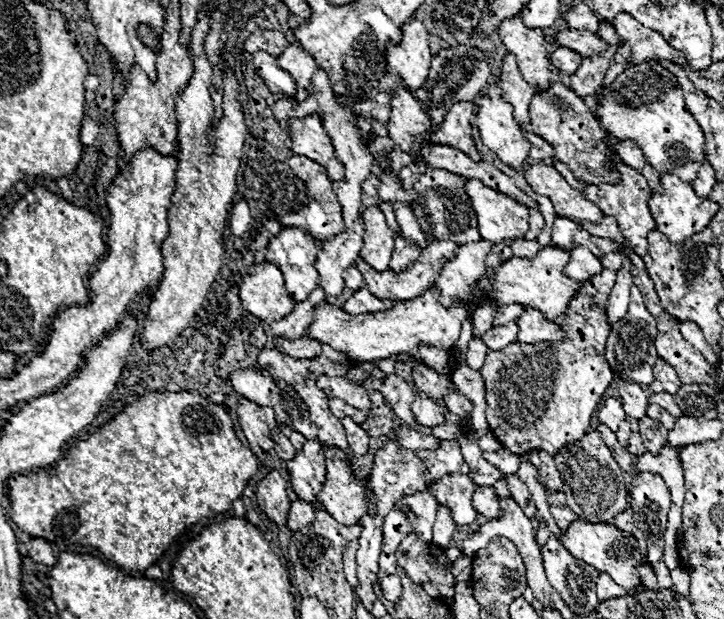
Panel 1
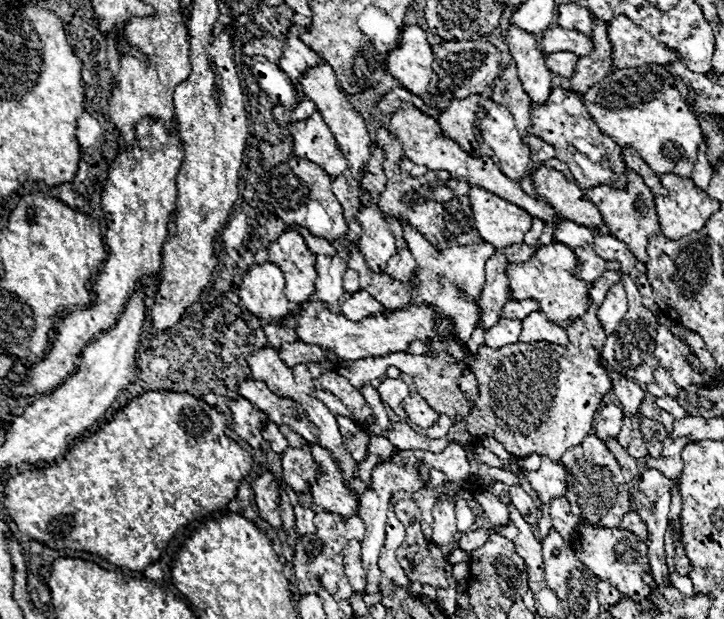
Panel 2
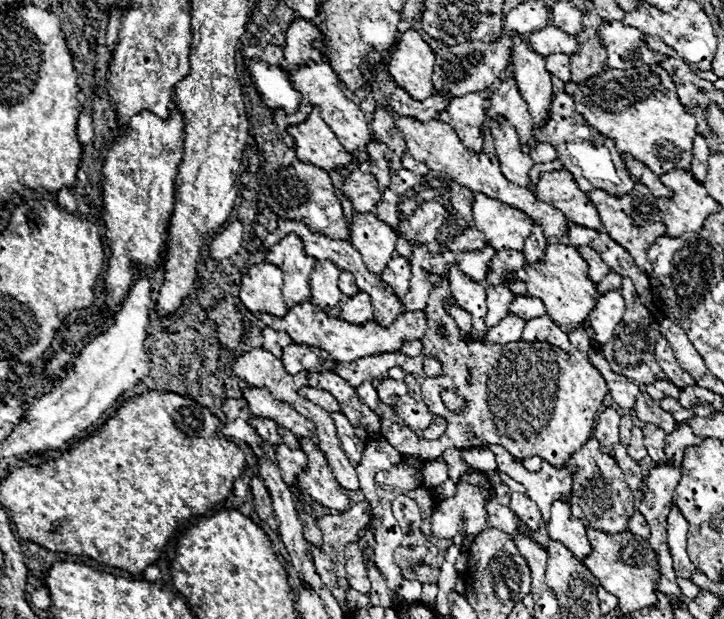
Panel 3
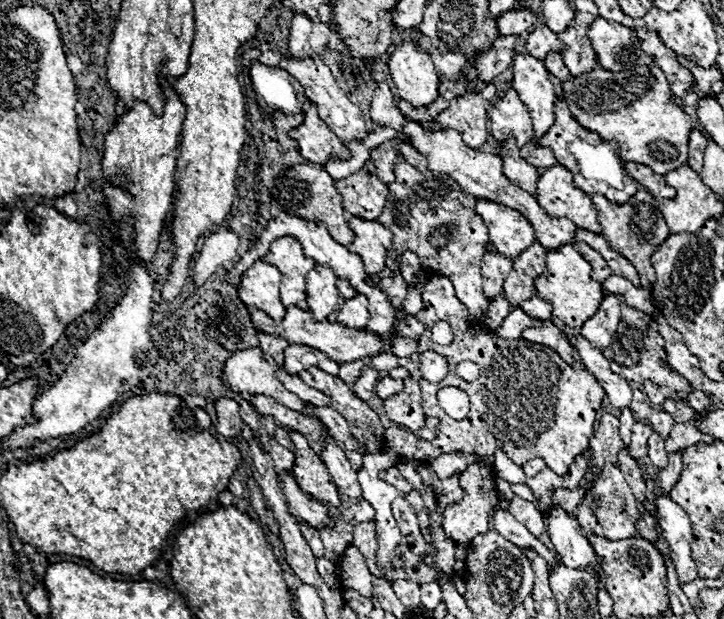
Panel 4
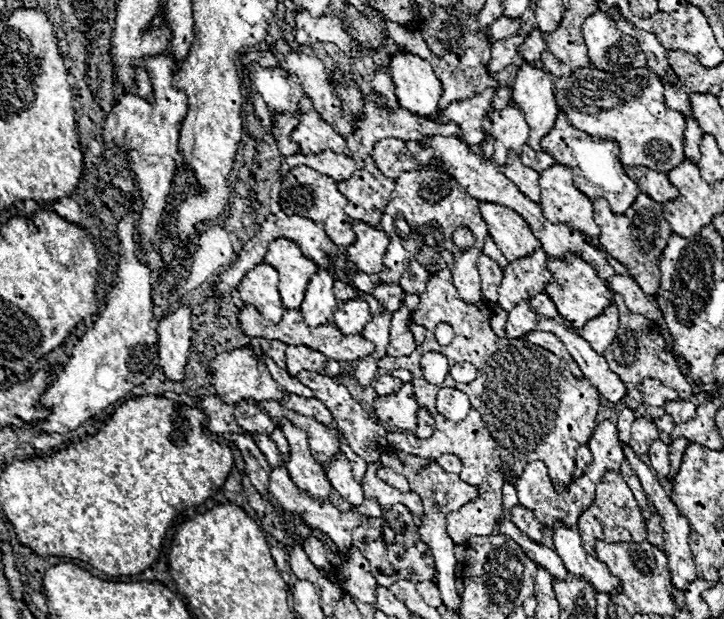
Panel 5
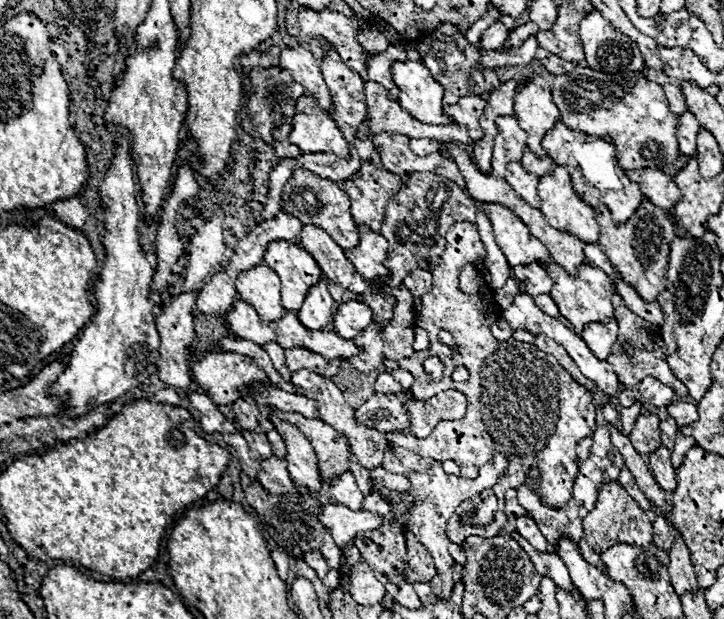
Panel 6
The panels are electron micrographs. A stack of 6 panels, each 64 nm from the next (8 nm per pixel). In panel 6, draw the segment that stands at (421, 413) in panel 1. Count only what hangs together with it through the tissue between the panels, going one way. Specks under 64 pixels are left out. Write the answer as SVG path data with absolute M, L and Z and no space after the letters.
M372 394L362 406L356 408L354 418L366 428L374 428L384 434L406 430L410 426L406 408L396 394Z

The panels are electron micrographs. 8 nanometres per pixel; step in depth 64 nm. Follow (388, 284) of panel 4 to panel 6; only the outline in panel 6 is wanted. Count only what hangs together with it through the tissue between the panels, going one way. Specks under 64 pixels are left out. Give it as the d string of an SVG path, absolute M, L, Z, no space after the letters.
M366 294L364 304L368 304L368 308L372 310L372 322L378 322L382 326L386 326L394 314L394 300L390 298L382 298L382 296L372 296Z

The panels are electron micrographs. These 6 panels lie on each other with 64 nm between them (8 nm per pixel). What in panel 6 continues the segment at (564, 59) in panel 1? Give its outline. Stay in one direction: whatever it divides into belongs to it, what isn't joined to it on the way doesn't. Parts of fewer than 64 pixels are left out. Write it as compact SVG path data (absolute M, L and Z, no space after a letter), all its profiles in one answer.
M538 48L536 56L538 56L540 64L542 64L550 74L554 74L554 76L558 76L558 74L566 74L566 72L570 72L570 70L574 68L572 62L566 62L566 60L562 60L560 56L554 56L552 52L546 52L544 48Z

